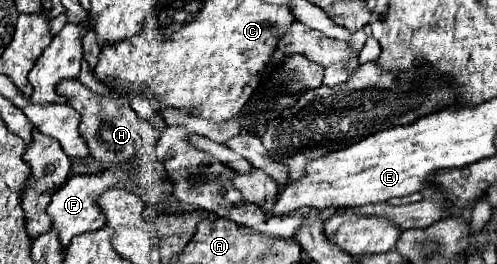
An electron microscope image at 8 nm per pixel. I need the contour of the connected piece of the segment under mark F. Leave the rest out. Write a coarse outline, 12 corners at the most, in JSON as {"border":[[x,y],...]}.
{"border":[[125,166],[73,174],[47,208],[59,240],[105,226],[97,196]]}

